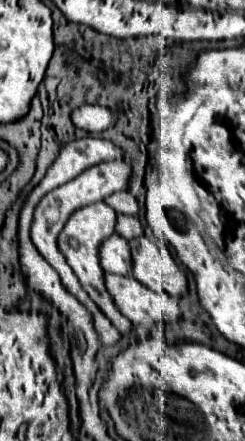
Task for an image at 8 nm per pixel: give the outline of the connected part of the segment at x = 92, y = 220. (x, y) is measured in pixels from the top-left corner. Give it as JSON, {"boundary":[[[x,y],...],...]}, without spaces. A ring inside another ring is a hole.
{"boundary":[[[96,202],[96,204],[90,204],[90,206],[84,206],[80,210],[76,210],[68,222],[64,224],[64,230],[60,232],[60,252],[64,254],[68,266],[72,266],[80,286],[86,290],[86,294],[96,302],[96,306],[100,308],[100,312],[122,332],[122,334],[128,334],[132,330],[132,322],[128,318],[124,318],[118,308],[114,306],[110,294],[104,290],[104,272],[100,268],[100,260],[98,260],[98,248],[100,244],[104,242],[104,238],[112,236],[114,234],[114,224],[116,224],[116,212],[104,204],[104,202]]]}

